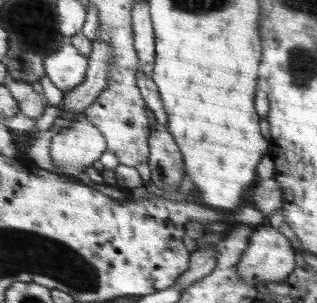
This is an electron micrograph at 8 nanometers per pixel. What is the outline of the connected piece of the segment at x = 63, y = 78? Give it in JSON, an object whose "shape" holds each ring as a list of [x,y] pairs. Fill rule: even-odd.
{"shape":[[[70,42],[63,43],[55,53],[49,53],[44,62],[46,76],[64,93],[79,86],[86,77],[88,57]]]}

